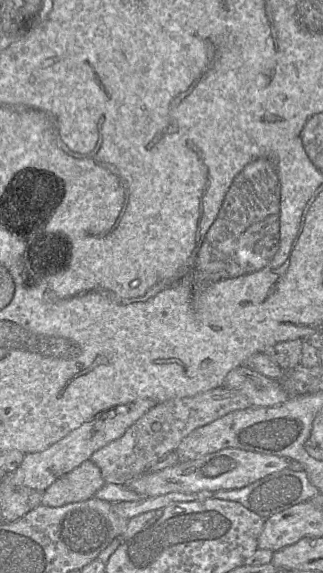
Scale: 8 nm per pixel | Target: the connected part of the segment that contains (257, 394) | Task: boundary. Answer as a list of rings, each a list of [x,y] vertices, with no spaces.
[[[245,365],[231,370],[225,377],[223,387],[245,394],[251,407],[279,406],[290,398],[278,380],[266,377]]]

